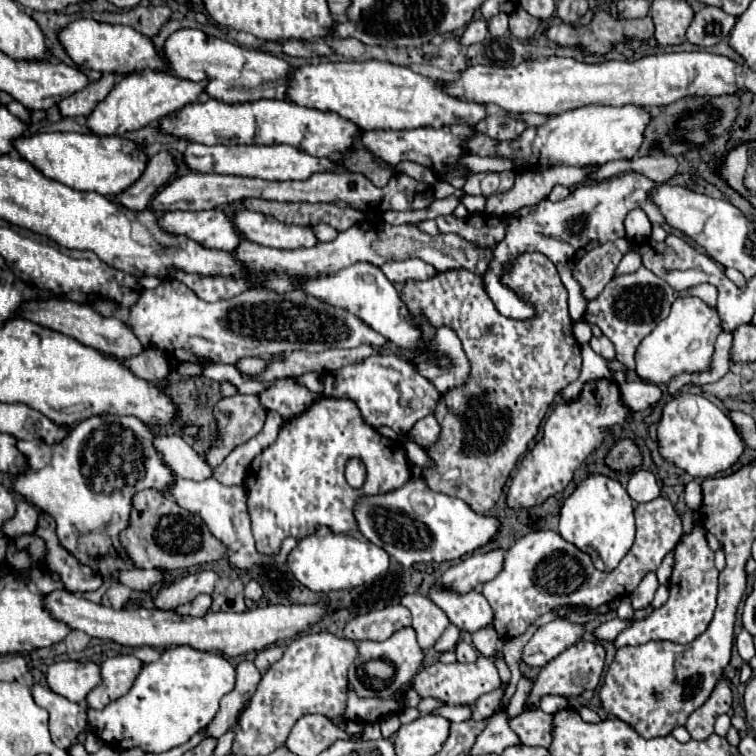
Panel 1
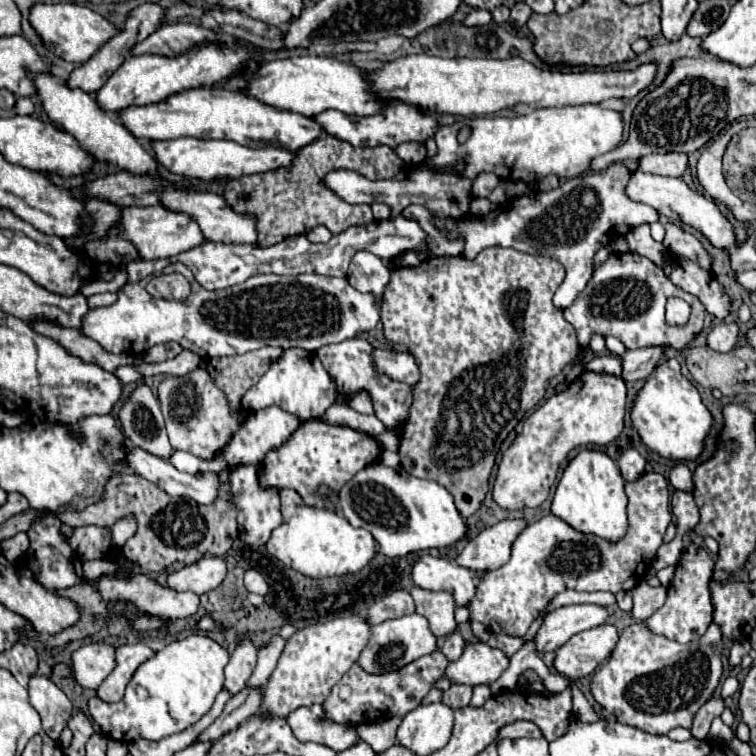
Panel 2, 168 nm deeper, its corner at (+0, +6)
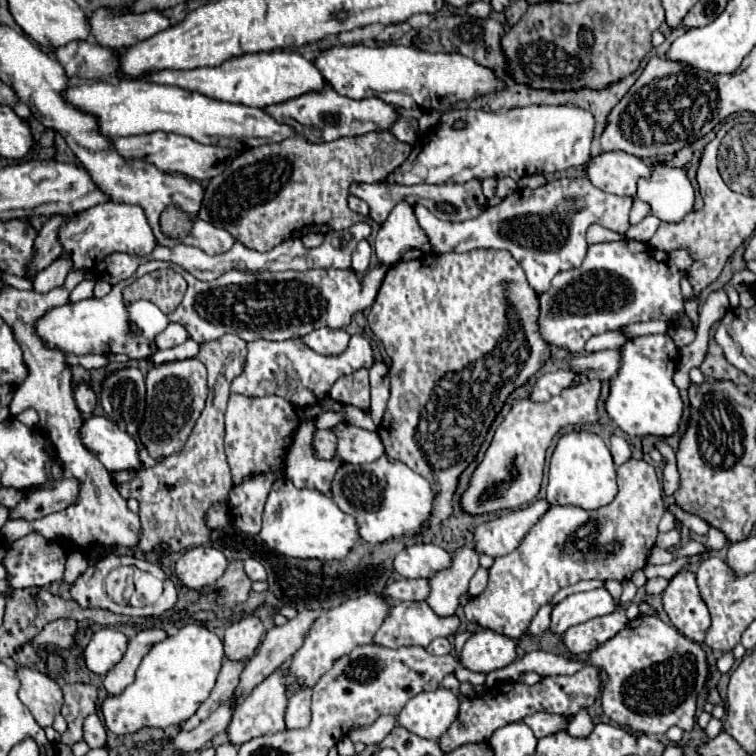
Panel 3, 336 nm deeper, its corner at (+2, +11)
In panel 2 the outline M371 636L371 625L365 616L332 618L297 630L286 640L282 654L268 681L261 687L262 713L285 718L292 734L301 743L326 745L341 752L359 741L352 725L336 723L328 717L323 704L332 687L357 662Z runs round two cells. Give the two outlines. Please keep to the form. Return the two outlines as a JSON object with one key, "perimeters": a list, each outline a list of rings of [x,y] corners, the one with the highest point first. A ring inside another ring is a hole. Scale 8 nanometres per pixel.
{"perimeters":[[[[365,616],[332,618],[297,630],[286,640],[282,654],[268,681],[261,687],[262,713],[285,718],[298,707],[324,704],[332,687],[357,662],[371,636]]],[[[323,704],[298,707],[285,719],[301,743],[313,742],[341,752],[359,741],[352,725],[336,723],[326,717]]]]}

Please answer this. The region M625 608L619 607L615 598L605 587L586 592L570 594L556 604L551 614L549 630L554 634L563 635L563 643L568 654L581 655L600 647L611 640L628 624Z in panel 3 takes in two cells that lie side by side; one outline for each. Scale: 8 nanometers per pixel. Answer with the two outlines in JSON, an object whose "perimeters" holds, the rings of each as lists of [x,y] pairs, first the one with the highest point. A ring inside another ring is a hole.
{"perimeters":[[[[605,587],[570,594],[553,608],[549,630],[564,635],[568,628],[591,618],[612,614],[617,607],[617,600]]],[[[618,606],[612,614],[591,618],[582,624],[568,628],[563,635],[564,646],[572,656],[588,655],[588,652],[616,636],[626,627],[628,621],[625,608]]]]}

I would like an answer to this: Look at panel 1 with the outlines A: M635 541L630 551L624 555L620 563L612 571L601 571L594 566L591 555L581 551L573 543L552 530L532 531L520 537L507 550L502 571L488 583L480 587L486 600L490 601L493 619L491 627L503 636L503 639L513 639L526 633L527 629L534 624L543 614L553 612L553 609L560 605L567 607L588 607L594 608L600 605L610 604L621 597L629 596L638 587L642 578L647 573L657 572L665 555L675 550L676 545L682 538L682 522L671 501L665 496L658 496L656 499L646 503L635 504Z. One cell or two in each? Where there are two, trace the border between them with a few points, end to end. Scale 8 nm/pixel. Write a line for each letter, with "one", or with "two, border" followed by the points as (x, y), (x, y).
A: one

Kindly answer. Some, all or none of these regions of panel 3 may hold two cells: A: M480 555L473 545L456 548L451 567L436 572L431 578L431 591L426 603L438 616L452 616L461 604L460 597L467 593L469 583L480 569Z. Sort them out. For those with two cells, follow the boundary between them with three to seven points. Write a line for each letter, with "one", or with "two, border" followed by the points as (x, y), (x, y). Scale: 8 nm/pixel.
A: one

